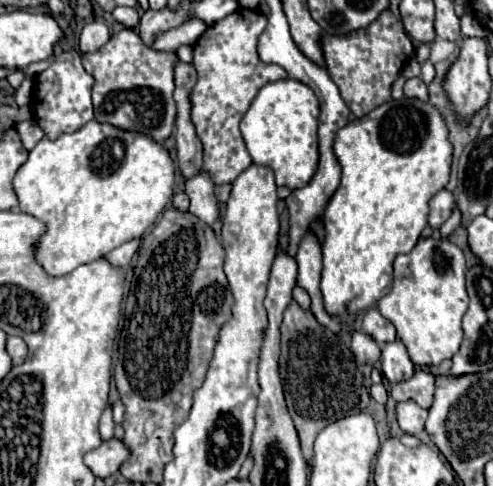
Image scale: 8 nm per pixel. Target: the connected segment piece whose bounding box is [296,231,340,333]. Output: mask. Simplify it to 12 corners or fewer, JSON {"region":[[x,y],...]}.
{"region":[[306,231],[296,253],[298,285],[308,291],[316,319],[340,333],[340,321],[320,301],[320,243]]}

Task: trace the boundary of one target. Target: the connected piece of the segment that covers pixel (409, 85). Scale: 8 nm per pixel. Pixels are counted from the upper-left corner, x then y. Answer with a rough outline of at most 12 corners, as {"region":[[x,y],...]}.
{"region":[[408,79],[404,95],[428,101],[428,89],[422,79]]}

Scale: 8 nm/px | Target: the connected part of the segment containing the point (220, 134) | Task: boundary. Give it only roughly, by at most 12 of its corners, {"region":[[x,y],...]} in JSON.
{"region":[[238,9],[194,45],[192,121],[204,169],[232,183],[252,159],[240,121],[268,81],[260,11]]}

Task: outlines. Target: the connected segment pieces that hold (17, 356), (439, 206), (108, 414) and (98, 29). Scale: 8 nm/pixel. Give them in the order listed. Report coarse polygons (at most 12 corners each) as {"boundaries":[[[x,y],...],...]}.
{"boundaries":[[[8,337],[6,351],[14,365],[26,359],[28,347],[20,337]],[[448,189],[430,199],[428,223],[438,229],[452,213],[454,195]],[[108,403],[100,417],[100,437],[108,441],[114,437],[112,405]],[[86,25],[80,51],[94,53],[110,39],[106,25]]]}

